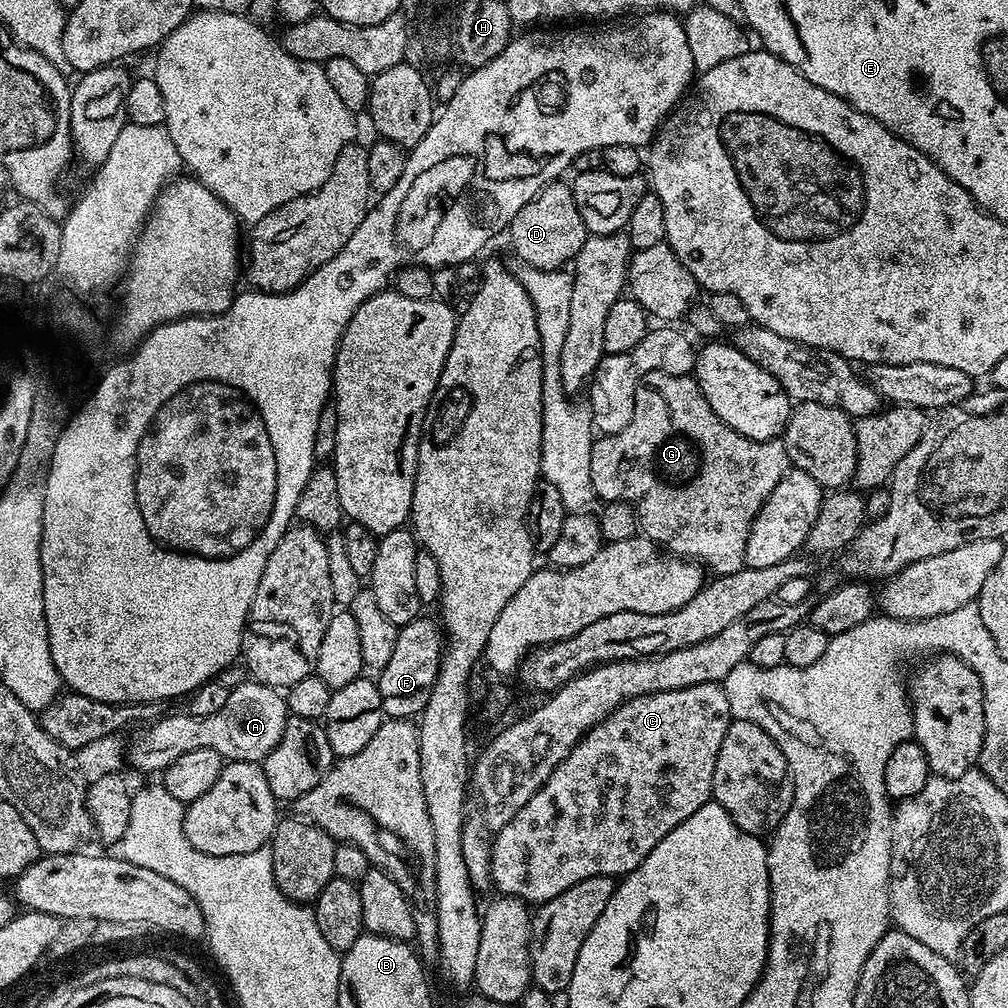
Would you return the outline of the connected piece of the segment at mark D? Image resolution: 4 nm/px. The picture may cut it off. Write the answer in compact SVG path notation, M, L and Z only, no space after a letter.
M553 182L544 187L537 196L513 218L510 225L512 248L520 264L534 266L538 272L555 272L571 265L582 242L590 235L578 214L578 202L574 202L571 183Z

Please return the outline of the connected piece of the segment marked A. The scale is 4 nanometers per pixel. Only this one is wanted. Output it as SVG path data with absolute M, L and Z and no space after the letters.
M243 682L233 687L226 698L226 706L218 710L218 714L205 716L169 716L149 723L144 733L127 749L127 757L140 772L163 773L182 754L190 754L190 750L218 750L225 761L255 760L264 761L278 746L282 734L286 730L286 722L290 713L285 700L277 689L268 688L264 684Z

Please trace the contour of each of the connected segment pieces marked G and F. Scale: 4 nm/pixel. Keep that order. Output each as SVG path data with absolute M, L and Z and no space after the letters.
M651 372L638 381L634 391L636 393L633 394L632 405L630 405L632 417L627 426L618 430L618 434L600 436L593 443L590 454L590 482L593 493L599 499L601 496L601 501L604 502L621 500L632 505L636 509L636 523L639 531L660 545L661 548L671 552L672 555L682 556L686 560L695 560L703 565L709 573L716 576L734 574L738 570L742 570L746 566L744 559L746 558L746 540L750 538L750 526L754 522L758 510L762 510L766 498L770 498L770 490L774 490L774 486L778 486L778 482L782 482L784 475L790 471L783 439L751 440L738 434L738 430L726 426L726 422L722 422L722 418L718 418L718 414L714 414L714 410L710 410L710 402L706 402L702 390L691 375L675 376L665 372Z
M417 618L408 624L399 625L394 642L394 654L390 654L390 662L386 662L386 666L378 672L376 685L382 694L384 714L393 720L419 717L438 678L446 636L435 619L434 621L424 619Z

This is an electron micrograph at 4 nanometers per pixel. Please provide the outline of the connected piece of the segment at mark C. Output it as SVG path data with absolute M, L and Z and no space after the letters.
M720 684L686 686L682 690L635 696L634 699L619 704L606 719L595 724L572 747L570 754L566 754L566 758L556 767L554 774L550 774L550 778L546 778L546 782L540 787L538 794L534 794L534 798L530 798L530 802L526 802L526 806L522 806L522 810L518 810L518 814L514 814L514 818L510 818L510 822L505 828L499 829L495 833L492 840L492 861L490 862L495 891L506 896L516 896L529 905L539 906L545 904L550 898L558 898L558 894L562 894L562 890L570 890L570 886L574 886L586 878L595 876L623 878L633 872L644 861L646 854L650 854L650 850L654 850L654 846L658 846L658 842L662 842L662 838L666 838L666 834L670 834L670 830L674 830L674 826L686 822L686 818L690 818L690 814L694 814L694 810L698 810L712 800L714 766L718 762L718 750L722 750L722 738L726 738L726 730L732 725L732 722L730 702L726 702L726 694Z

